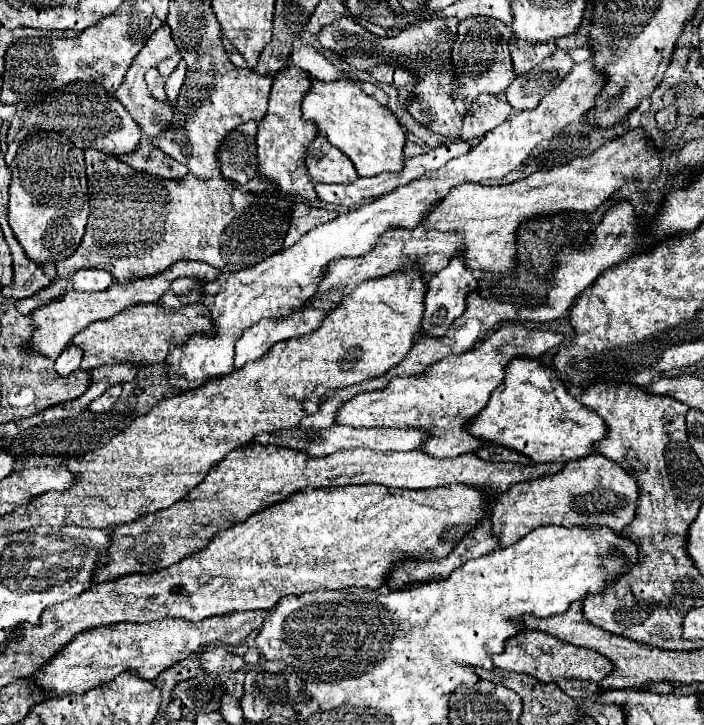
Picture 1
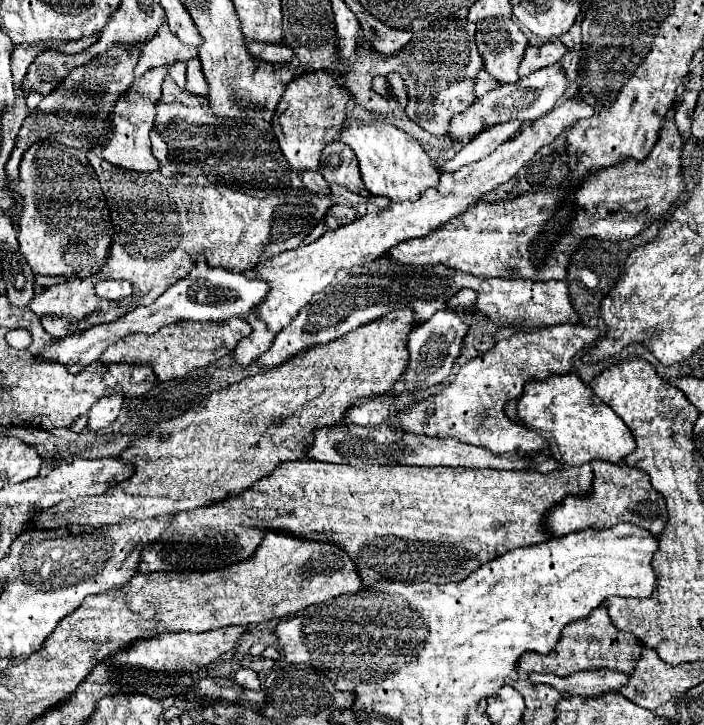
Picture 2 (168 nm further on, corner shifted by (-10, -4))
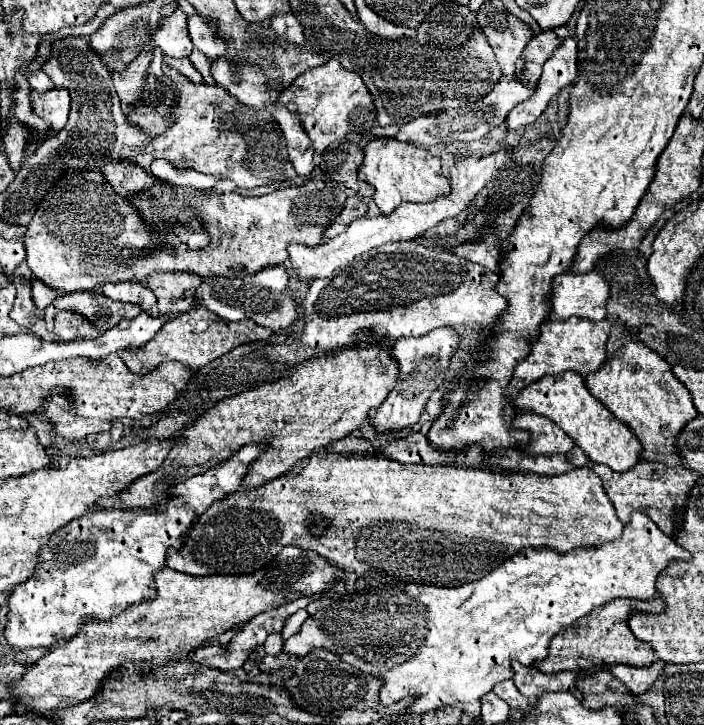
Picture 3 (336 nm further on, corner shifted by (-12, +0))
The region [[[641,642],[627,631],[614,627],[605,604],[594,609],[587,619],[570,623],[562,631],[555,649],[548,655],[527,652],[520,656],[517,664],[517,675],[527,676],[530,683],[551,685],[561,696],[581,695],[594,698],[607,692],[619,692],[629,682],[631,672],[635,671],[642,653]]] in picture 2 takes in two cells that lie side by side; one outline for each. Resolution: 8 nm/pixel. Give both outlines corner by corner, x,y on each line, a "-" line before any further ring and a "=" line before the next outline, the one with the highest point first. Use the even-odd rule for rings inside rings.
605,604
594,609
587,619
570,623
562,631
555,649
548,655
527,652
520,656
517,675
528,676
529,673
554,674
567,677
584,670
608,668
631,674
635,671
642,653
641,642
627,631
614,627
=
600,668
573,673
567,677
554,674
529,673
527,679
533,684
551,685
561,696
581,695
594,698
607,692
619,692
629,682
631,674

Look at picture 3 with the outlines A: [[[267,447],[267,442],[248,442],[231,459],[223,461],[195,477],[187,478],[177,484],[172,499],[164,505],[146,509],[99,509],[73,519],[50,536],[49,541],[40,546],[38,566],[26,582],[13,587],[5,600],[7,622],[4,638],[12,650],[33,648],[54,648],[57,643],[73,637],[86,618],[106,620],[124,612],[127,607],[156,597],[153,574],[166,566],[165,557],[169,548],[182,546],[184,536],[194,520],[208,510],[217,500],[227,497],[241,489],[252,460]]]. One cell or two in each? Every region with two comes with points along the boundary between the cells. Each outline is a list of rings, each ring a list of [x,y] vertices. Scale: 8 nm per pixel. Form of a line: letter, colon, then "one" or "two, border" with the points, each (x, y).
A: one

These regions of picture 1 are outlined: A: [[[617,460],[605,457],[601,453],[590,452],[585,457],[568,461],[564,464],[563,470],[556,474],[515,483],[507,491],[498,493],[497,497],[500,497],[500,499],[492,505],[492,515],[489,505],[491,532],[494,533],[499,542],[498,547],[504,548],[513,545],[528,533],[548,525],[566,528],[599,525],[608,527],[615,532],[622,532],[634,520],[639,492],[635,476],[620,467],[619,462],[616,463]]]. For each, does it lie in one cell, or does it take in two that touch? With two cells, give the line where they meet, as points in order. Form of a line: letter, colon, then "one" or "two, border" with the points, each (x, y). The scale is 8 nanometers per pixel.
A: one

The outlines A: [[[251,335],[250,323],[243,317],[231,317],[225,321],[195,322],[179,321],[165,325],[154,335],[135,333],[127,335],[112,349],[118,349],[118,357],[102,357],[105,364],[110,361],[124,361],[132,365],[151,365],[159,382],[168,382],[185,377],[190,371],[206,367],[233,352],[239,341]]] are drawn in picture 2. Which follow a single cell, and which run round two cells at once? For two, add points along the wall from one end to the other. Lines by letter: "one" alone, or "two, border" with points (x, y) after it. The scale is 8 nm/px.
A: one

